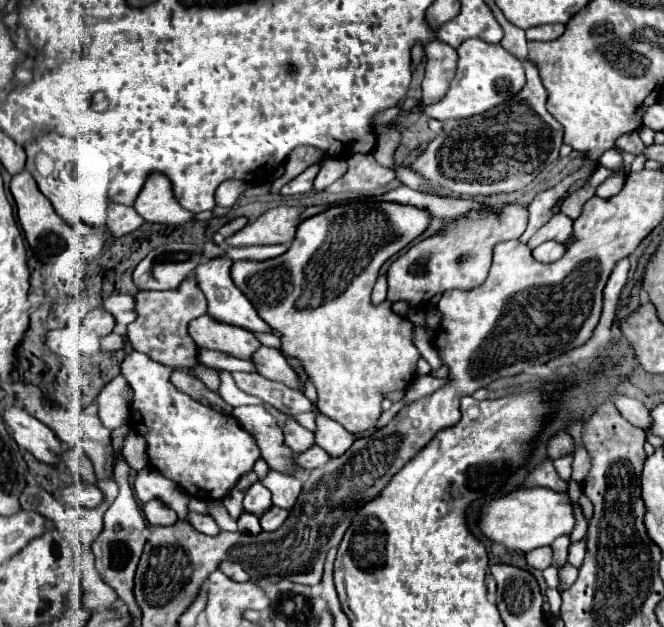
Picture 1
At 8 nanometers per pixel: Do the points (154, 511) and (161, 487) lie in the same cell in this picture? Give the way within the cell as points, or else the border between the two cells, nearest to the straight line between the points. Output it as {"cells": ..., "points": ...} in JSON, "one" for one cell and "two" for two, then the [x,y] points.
{"cells":"two","points":[[144,503],[150,502],[154,499],[161,500],[162,503],[165,503],[169,508],[172,508],[177,513],[178,519]]}

